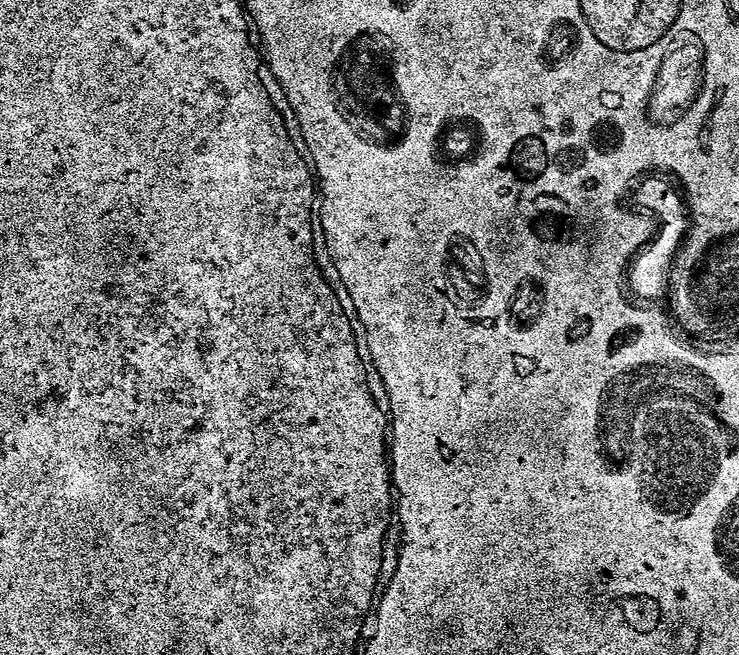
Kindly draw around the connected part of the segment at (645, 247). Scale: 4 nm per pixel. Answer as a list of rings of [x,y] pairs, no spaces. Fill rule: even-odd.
[[[654,166],[641,170],[632,180],[632,208],[628,208],[628,216],[644,216],[648,224],[648,240],[640,244],[640,248],[632,248],[628,255],[628,264],[624,264],[624,304],[628,308],[648,308],[648,304],[660,304],[660,300],[672,300],[676,292],[668,288],[672,284],[672,276],[676,276],[676,264],[684,260],[684,244],[688,244],[688,232],[692,232],[692,199],[688,193],[688,184],[673,168]],[[656,232],[664,232],[660,236],[660,244],[656,244]]]

